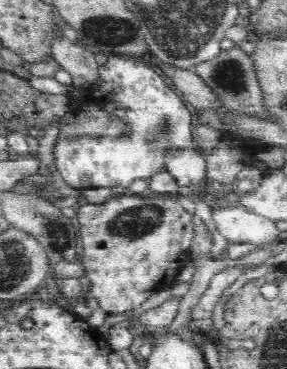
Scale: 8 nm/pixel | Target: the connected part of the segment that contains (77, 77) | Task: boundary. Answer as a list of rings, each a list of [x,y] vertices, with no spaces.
[[[65,39],[53,41],[52,58],[60,67],[68,71],[76,89],[93,88],[99,81],[100,65],[95,60],[95,54],[83,49],[81,44]]]

